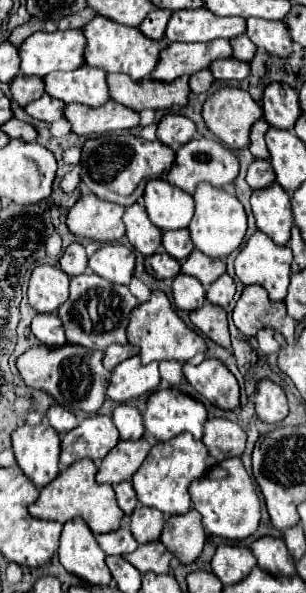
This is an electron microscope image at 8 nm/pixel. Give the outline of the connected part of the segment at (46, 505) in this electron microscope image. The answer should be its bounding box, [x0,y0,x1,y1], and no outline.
[28,461,124,535]

